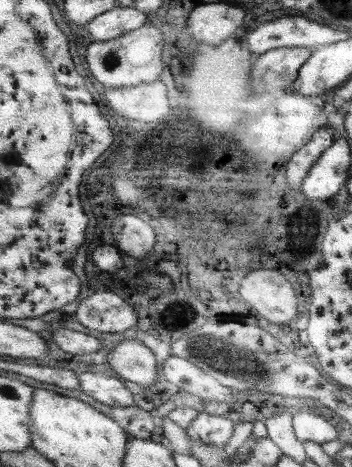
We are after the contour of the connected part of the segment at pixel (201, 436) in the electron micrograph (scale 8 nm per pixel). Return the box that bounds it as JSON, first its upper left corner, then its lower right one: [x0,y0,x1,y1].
[186,413,236,445]

